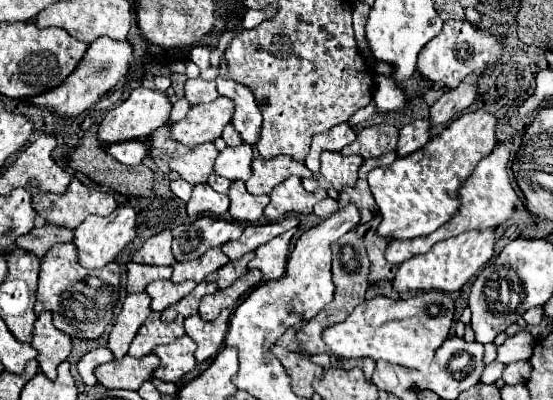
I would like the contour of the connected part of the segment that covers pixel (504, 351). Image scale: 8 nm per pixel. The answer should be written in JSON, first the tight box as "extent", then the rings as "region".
{"extent":[497,318,535,363],"region":[[[523,318],[517,320],[517,324],[521,326],[521,331],[513,337],[509,337],[499,349],[497,349],[497,361],[501,363],[513,363],[529,359],[533,353],[533,345],[535,345],[535,337],[529,333],[527,325]]]}

